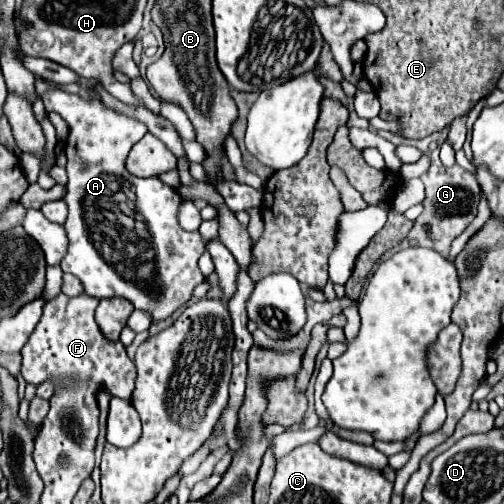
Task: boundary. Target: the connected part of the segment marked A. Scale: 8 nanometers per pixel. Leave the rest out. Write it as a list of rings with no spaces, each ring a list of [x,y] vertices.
[[[59,89],[47,91],[41,95],[41,99],[48,112],[59,113],[69,125],[69,141],[65,147],[69,183],[63,197],[69,207],[69,217],[63,225],[69,247],[61,261],[65,273],[75,275],[81,281],[85,293],[95,299],[129,299],[135,309],[147,311],[155,323],[171,317],[191,299],[193,287],[205,281],[197,267],[197,259],[205,253],[205,245],[197,231],[189,233],[179,227],[177,207],[183,199],[173,187],[161,183],[157,177],[139,179],[125,169],[127,153],[147,133],[147,125],[131,115],[123,115],[105,107],[101,95],[95,89],[89,89],[89,99]]]

